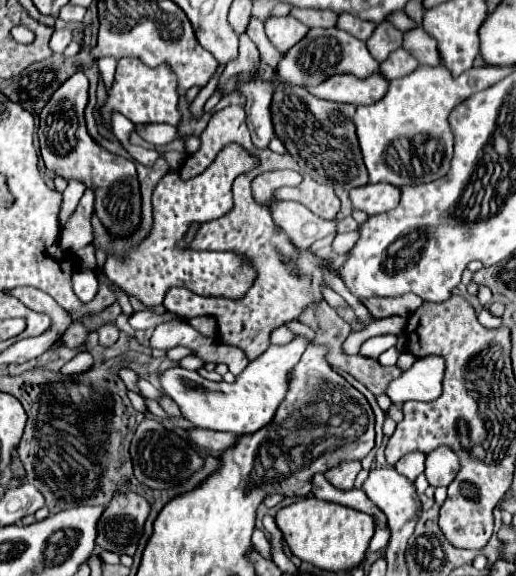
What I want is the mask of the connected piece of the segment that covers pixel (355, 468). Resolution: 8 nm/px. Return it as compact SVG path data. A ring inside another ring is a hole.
M347 461L343 465L337 465L333 469L329 469L329 473L325 473L327 481L337 487L337 489L353 489L355 487L355 477L361 471L361 463L359 461Z

